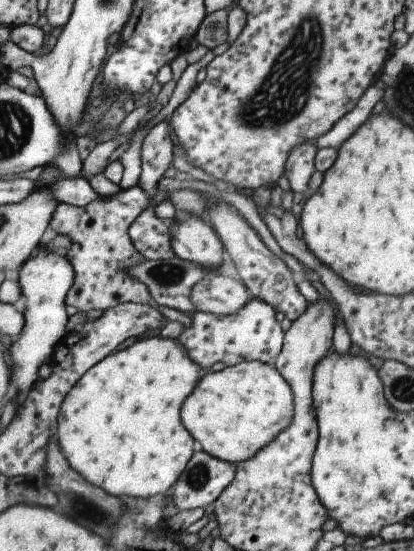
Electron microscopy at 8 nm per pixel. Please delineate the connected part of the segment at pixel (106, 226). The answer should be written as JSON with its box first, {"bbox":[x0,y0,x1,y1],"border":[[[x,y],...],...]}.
{"bbox":[49,185,206,311],"border":[[[137,185],[120,190],[110,198],[96,198],[86,205],[73,206],[60,202],[52,212],[49,235],[62,234],[71,239],[63,255],[73,269],[73,282],[65,295],[65,305],[77,311],[104,310],[115,304],[138,303],[145,300],[144,290],[132,274],[125,274],[129,266],[142,263],[145,257],[132,245],[128,226],[146,207],[169,199],[176,211],[200,215],[206,210],[206,197],[197,191],[177,189],[176,192],[157,191],[156,202]]]}

